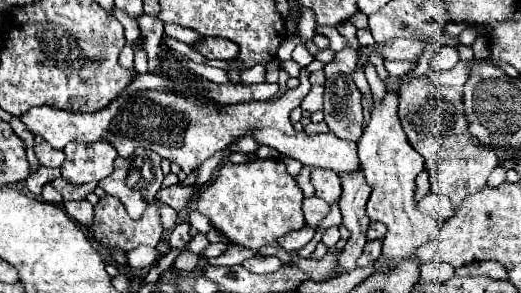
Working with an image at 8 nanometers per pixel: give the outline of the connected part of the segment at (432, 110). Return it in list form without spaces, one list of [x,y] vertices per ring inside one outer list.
[[[415,77],[409,83],[403,83],[399,95],[399,119],[409,143],[425,159],[430,190],[447,195],[453,209],[457,209],[467,195],[485,187],[487,177],[497,167],[499,159],[467,131],[459,87],[441,87],[429,77]]]

